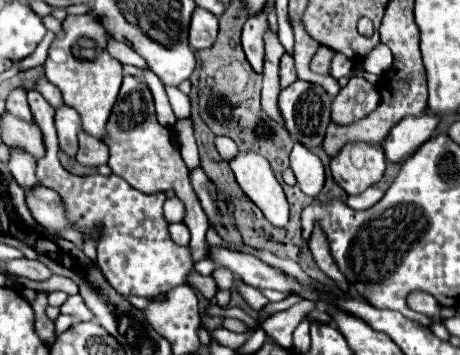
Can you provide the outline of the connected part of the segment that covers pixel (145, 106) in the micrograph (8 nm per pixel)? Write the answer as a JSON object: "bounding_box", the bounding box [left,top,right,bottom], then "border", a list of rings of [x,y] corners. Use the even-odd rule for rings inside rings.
{"bounding_box":[103,76,209,262],"border":[[[125,76],[123,78],[123,86],[119,92],[119,98],[111,110],[111,116],[107,120],[107,132],[103,136],[103,142],[109,148],[109,168],[113,170],[113,174],[121,176],[123,180],[127,180],[133,188],[145,192],[145,194],[153,194],[153,192],[167,192],[167,190],[175,190],[177,196],[181,196],[185,208],[187,208],[187,216],[185,216],[185,224],[191,230],[191,256],[193,262],[199,262],[203,258],[209,256],[209,244],[205,240],[207,234],[207,216],[197,200],[197,194],[193,192],[191,180],[189,180],[189,170],[185,166],[185,162],[181,160],[179,154],[179,146],[177,146],[177,136],[171,128],[163,128],[157,118],[155,118],[155,106],[153,106],[153,96],[149,92],[149,88],[133,76]]]}

